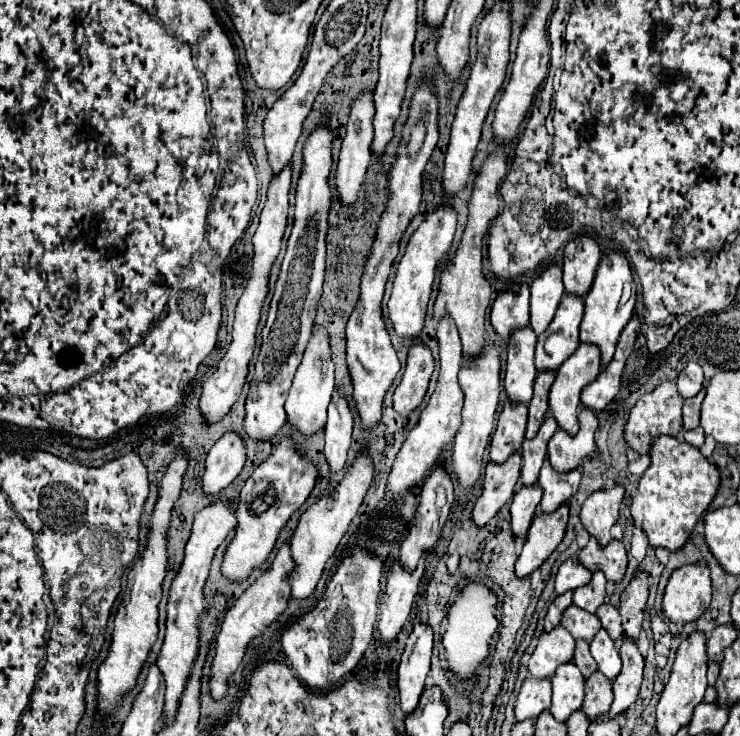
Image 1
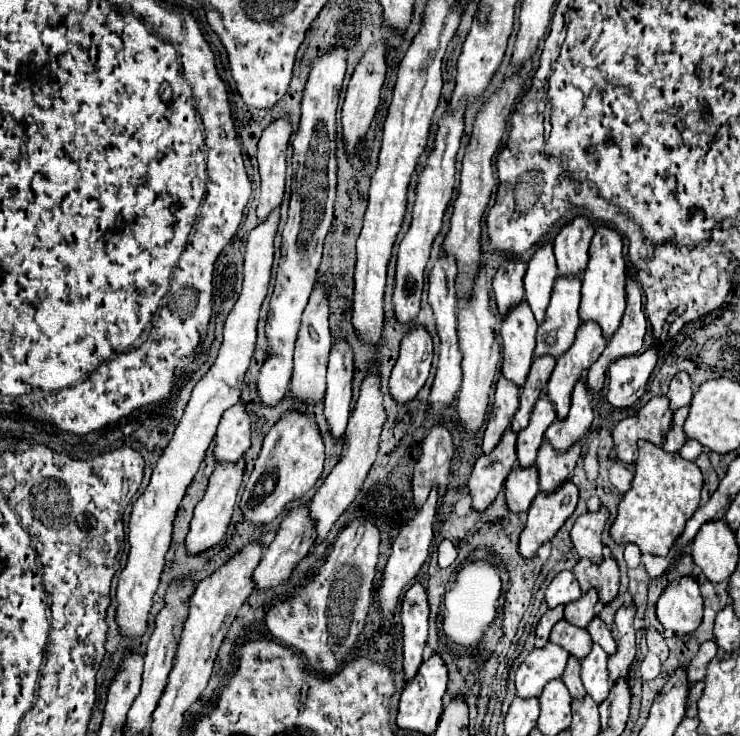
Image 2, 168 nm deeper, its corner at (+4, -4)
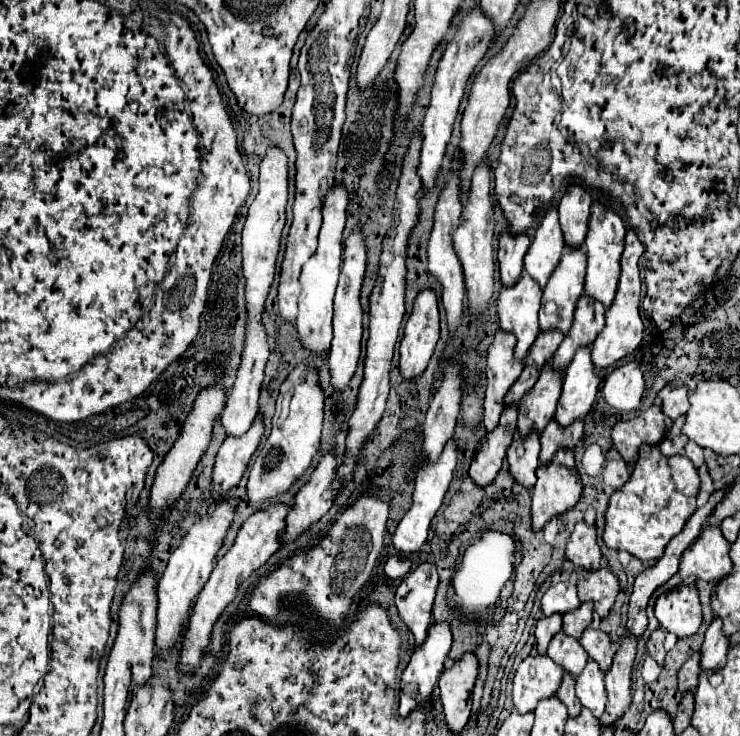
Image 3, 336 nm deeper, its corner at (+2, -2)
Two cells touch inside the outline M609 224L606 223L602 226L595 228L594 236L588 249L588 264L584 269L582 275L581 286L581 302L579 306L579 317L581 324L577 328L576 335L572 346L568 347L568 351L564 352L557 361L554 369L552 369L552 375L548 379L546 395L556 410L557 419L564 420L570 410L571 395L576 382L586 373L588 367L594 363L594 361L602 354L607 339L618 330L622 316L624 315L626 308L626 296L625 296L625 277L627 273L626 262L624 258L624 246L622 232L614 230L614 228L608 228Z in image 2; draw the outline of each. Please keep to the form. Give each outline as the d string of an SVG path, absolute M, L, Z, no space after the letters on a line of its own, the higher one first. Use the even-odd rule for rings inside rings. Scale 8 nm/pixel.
M606 223L595 228L594 236L588 249L588 264L582 275L581 302L579 317L581 322L592 320L601 326L605 339L609 339L622 320L626 308L625 277L627 273L624 258L622 232L608 228Z
M592 320L581 322L579 328L577 328L576 335L572 346L568 347L568 351L564 352L557 361L554 369L552 369L552 375L548 379L546 395L556 410L557 419L564 420L570 410L571 395L576 382L586 373L588 367L594 363L594 361L602 354L607 339L601 331L601 326L597 325Z

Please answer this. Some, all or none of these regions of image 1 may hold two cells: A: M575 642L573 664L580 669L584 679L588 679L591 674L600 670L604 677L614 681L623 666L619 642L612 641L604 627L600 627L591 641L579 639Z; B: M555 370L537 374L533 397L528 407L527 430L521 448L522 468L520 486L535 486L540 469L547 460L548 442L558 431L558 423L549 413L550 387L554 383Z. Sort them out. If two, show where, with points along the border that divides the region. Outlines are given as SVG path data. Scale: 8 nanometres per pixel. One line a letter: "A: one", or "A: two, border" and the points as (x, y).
A: two, border (590, 641), (589, 651), (596, 662), (597, 669)
B: two, border (548, 412), (544, 416), (543, 422), (535, 435), (530, 439), (525, 439)

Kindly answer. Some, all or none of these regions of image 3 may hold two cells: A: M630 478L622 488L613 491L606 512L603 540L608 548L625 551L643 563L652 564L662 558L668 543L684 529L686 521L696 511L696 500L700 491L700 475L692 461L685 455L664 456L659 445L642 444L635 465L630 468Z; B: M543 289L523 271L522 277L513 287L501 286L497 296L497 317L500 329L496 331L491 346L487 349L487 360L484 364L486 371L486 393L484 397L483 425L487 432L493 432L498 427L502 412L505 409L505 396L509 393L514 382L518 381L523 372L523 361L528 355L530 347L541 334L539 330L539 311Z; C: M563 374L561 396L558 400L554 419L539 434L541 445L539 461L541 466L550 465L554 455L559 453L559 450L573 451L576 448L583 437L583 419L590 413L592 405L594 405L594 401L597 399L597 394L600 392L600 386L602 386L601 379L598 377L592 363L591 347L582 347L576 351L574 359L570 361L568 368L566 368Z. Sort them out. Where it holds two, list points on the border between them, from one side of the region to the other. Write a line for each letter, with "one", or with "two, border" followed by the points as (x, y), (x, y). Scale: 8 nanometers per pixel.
A: one
B: two, border (500, 329), (509, 333), (514, 338), (513, 357), (521, 362)
C: two, border (554, 419), (563, 427), (578, 419), (582, 421)

